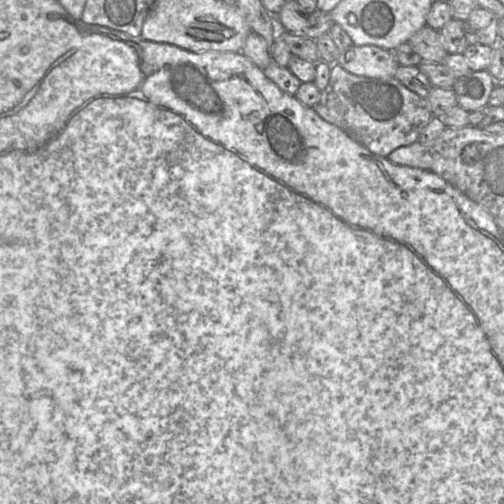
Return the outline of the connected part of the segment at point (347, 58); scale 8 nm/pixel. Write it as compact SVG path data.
M353 45L349 50L341 51L337 63L352 74L370 78L392 78L399 66L392 51L375 45Z

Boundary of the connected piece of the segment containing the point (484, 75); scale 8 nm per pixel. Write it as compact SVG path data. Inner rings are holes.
M479 70L458 77L452 89L456 94L458 106L471 112L488 104L490 94L495 86L496 81L489 71Z

